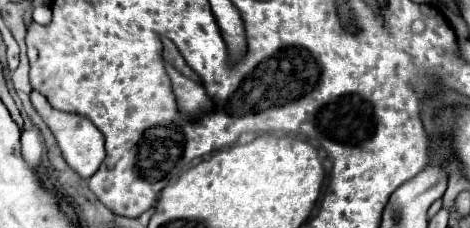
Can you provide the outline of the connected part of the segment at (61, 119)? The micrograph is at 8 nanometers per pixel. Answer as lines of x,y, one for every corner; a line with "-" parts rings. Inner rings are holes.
31,91
31,101
37,107
37,111
43,115
43,121
51,127
51,131
53,131
53,135
57,139
57,145
63,151
65,161
83,179
89,179
91,175
95,175
97,169
99,169
99,165
105,159
105,137
103,137
103,133
87,117
79,117
79,115
73,115
73,113
63,113
63,111
51,109
49,103
47,103
47,99
39,91

